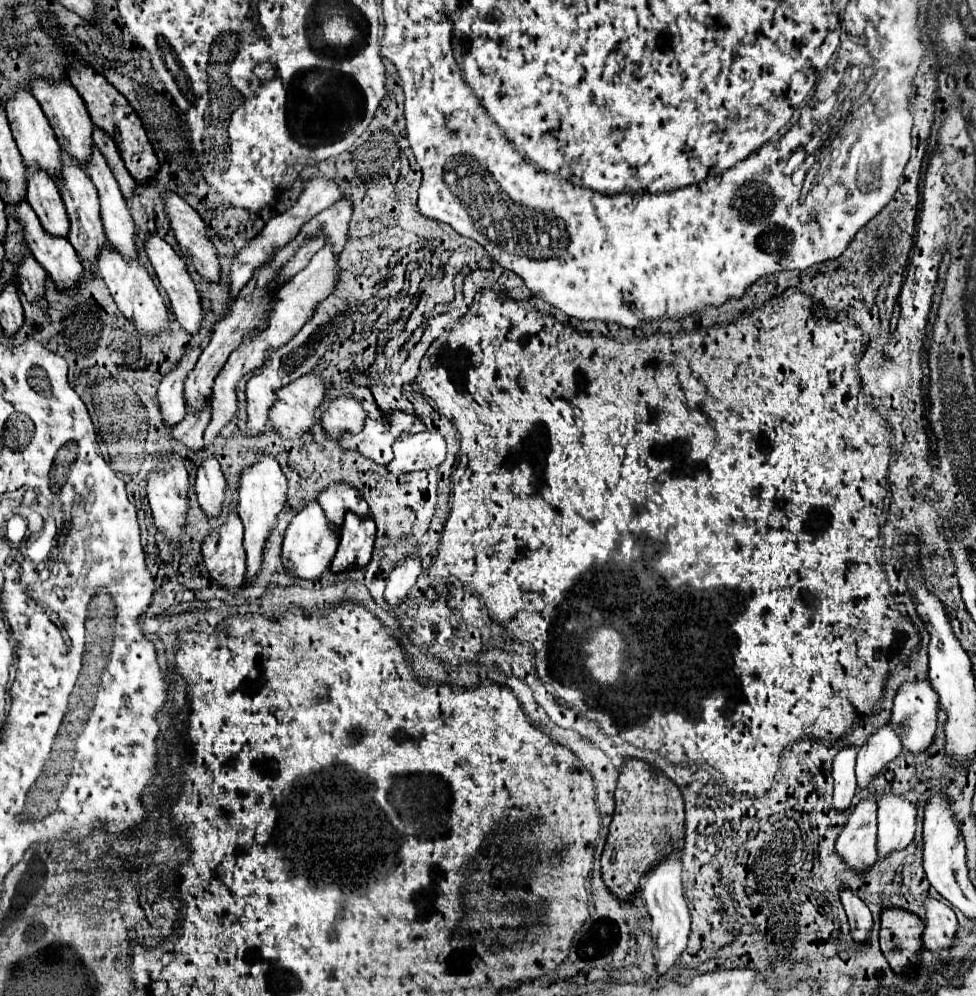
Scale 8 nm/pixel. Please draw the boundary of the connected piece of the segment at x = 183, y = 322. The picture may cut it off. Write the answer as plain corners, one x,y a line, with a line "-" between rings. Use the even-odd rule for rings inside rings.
150,236
150,240
146,242
146,254
158,274
158,280
160,284
164,286
166,294
170,296
170,304
172,304
172,312
178,320
178,324
188,332
188,334
198,334
200,326
202,326
202,320
204,320
204,312
202,312
202,304
200,304
200,294
188,274
188,268
186,268
186,262
182,260
182,256
178,256
170,244
166,244
162,238
158,236

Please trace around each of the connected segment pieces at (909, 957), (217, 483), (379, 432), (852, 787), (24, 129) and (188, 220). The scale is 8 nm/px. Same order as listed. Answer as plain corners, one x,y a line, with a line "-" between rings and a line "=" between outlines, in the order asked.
900,908
882,912
880,948
896,974
914,972
920,962
924,922
=
210,458
206,460
196,474
196,498
200,508
204,510
206,516
216,518
222,510
224,504
224,492
226,492
226,478
220,470
220,464
=
394,412
382,420
368,418
364,424
364,430
360,434
356,434
356,436
344,434
340,438
340,448
354,450
380,466
388,466
394,460
392,444
398,440
398,436
402,432
416,434
416,432
424,432
424,430
426,430
426,426
416,416
=
848,746
848,748
842,748
834,758
832,776
834,776
834,810
836,812
848,810
856,794
856,774
854,774
856,754
858,750
854,746
=
20,90
18,94
14,94
14,98
10,102
6,102
6,114
8,114
8,122
10,122
10,130
12,136
18,144
18,150
22,154
22,160
26,166
34,166
34,170
42,170
46,174
50,174
50,178
54,180
54,174
58,172
58,162
60,162
60,146
56,142
54,130
50,128
46,116
42,114
36,98
32,94
28,94
26,90
=
166,194
166,214
170,218
182,254
196,266
198,274
210,282
220,280
218,252
208,236
208,228
200,214
178,194

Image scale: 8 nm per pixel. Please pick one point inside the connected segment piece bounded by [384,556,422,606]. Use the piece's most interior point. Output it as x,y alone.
403,577

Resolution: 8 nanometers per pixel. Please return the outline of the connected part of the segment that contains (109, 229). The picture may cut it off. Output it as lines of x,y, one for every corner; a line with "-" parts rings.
98,148
92,150
92,160
86,168
90,180
94,182
98,196
100,196
100,208
102,208
102,224
108,240
114,244
118,252
124,254
124,258
138,260
136,250
136,226
130,216
130,210
126,206
124,196
120,194
118,182
114,180
104,156
98,152

